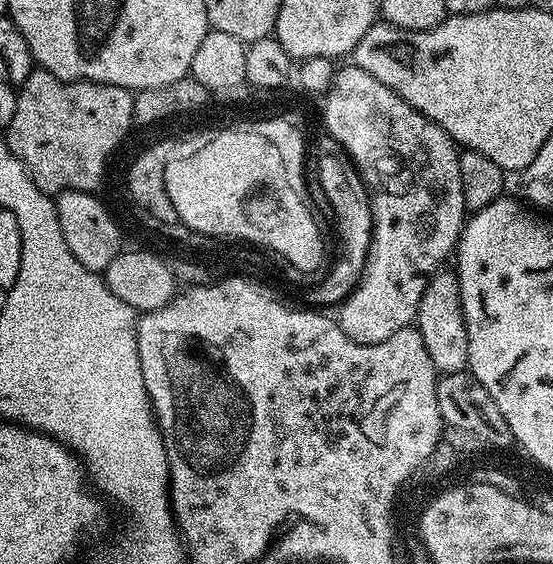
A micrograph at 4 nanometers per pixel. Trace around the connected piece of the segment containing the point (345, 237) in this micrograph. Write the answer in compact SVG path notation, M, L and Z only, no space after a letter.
M323 136L319 142L319 186L335 213L335 242L337 252L331 264L318 283L307 291L307 298L312 307L327 308L349 297L358 286L367 263L368 250L371 247L371 232L373 229L373 215L369 191L359 173L355 163L347 157L337 139Z

